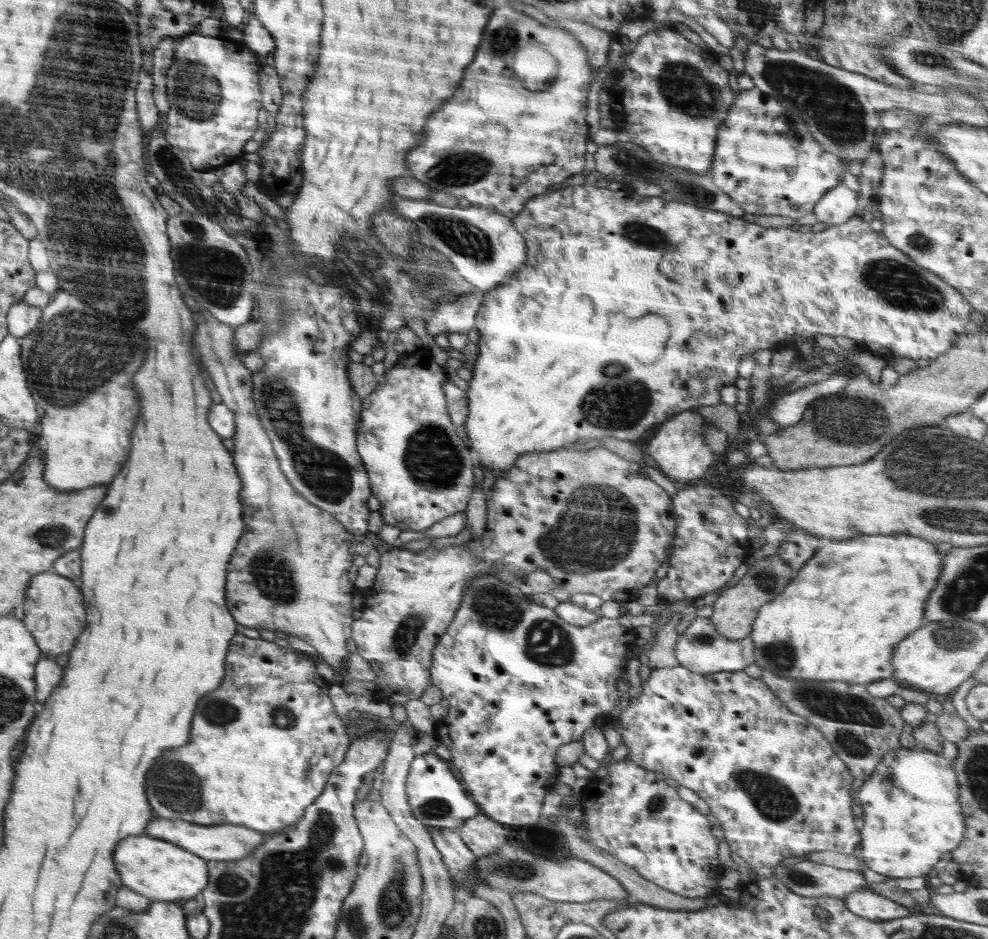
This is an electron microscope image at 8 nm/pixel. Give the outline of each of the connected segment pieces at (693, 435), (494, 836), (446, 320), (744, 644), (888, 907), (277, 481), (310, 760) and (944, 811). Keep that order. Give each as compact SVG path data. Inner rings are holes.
M690 409L675 415L664 422L652 442L646 447L646 454L652 456L658 468L667 479L679 485L697 485L704 478L708 468L714 461L714 455L706 445L704 427L708 422L696 411Z
M480 812L466 820L458 831L462 841L477 857L492 856L502 844L506 844L512 838L509 826L496 822Z
M474 288L474 292L468 292L467 294L461 295L455 302L438 306L435 313L426 320L426 332L434 337L443 332L468 333L475 326L476 315L478 314L480 305L482 305L484 294L484 291Z
M696 617L688 628L678 636L674 655L679 664L689 668L699 675L709 675L714 672L734 672L744 670L755 662L754 642L748 636L742 640L728 640L720 636L709 618Z
M871 889L851 892L844 898L844 903L851 913L868 920L890 920L913 914L913 910L900 905Z
M203 309L192 312L192 316L196 321L194 336L192 336L193 350L200 356L200 362L206 368L215 385L215 390L222 397L222 403L234 413L234 423L236 423L236 432L232 436L234 442L232 454L237 474L242 480L243 490L240 495L242 520L248 526L246 529L248 532L244 532L244 536L238 540L238 546L228 566L228 580L226 580L228 610L238 623L248 628L280 630L308 642L318 654L323 656L323 662L330 664L341 680L344 677L341 669L351 654L346 644L348 638L352 636L354 611L352 597L357 592L353 582L350 582L347 577L347 571L356 557L352 549L359 539L346 531L346 528L339 524L334 516L310 504L290 485L279 468L278 457L275 456L271 440L254 406L252 372L236 355L234 328L216 320L210 312Z
M237 632L232 637L226 653L225 675L220 686L206 693L194 709L194 720L192 720L188 744L170 748L166 754L158 756L158 760L154 762L153 768L148 772L147 780L150 780L150 792L147 788L147 794L150 796L150 805L156 816L165 819L180 819L187 823L201 825L234 824L258 832L274 832L274 830L282 832L294 827L304 814L306 807L314 803L314 800L322 794L327 786L330 773L344 760L351 744L350 736L347 734L348 730L342 719L338 717L330 698L331 684L318 675L314 661L315 658L291 647L279 646L274 641L261 638L248 638Z
M901 746L887 752L870 777L864 780L860 790L854 794L855 801L864 811L861 852L865 866L878 875L894 880L927 877L933 867L943 864L944 856L949 855L962 842L966 830L958 789L956 772L941 754L918 747L905 749Z

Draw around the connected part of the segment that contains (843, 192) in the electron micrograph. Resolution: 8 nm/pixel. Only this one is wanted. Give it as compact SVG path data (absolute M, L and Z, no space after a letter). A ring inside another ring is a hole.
M838 184L834 190L830 188L822 198L818 200L813 212L818 221L828 226L842 224L856 216L856 192L850 190L845 184Z

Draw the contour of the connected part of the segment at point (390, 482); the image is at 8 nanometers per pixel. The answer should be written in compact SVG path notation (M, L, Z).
M423 350L421 353L407 354L398 358L393 368L386 370L384 376L378 378L378 385L374 388L374 392L371 392L366 398L361 399L362 412L360 412L360 422L357 426L356 450L359 456L362 457L363 464L367 469L372 496L376 497L380 502L381 508L379 512L382 515L383 523L398 527L402 532L426 531L434 523L450 515L454 515L456 512L464 511L470 499L473 485L475 484L473 475L474 466L469 454L469 448L467 443L454 430L454 425L448 414L446 397L444 397L444 389L442 389L442 384L446 380L446 372L444 372L442 365L438 365L435 361L429 359Z

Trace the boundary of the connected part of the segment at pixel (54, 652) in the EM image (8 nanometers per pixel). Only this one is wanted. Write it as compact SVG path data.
M41 572L34 578L34 584L30 584L30 590L26 590L26 602L24 608L24 621L26 629L40 647L40 656L60 658L63 652L70 652L76 646L81 632L88 626L88 614L84 614L85 597L74 586L72 579L62 576L61 573Z

